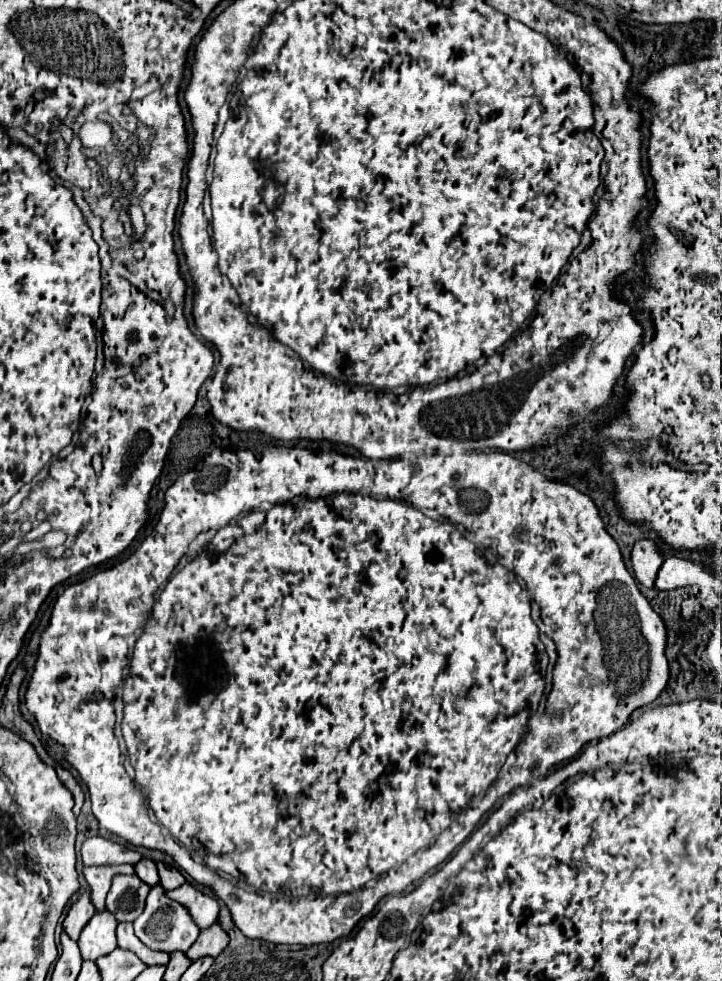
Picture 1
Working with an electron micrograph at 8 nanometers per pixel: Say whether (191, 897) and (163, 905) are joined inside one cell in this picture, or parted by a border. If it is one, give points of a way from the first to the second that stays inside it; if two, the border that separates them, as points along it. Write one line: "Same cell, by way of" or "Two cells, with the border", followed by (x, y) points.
Two cells, with the border (167, 892), (168, 897), (184, 904), (184, 907), (190, 911), (190, 915), (193, 915), (194, 921), (196, 921), (201, 930)

